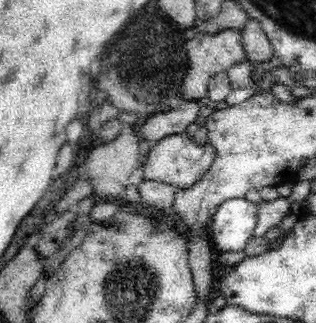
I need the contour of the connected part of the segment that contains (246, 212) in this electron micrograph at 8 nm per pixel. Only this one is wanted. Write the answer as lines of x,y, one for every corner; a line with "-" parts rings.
234,198
218,206
210,222
210,240
212,246
222,254
226,252
244,252
246,242
254,236
258,206
246,198

